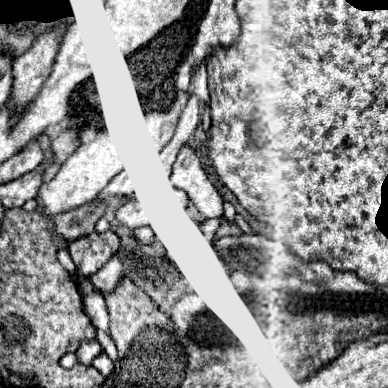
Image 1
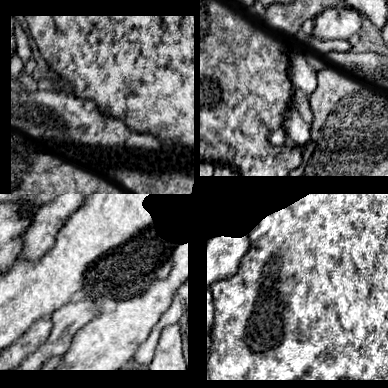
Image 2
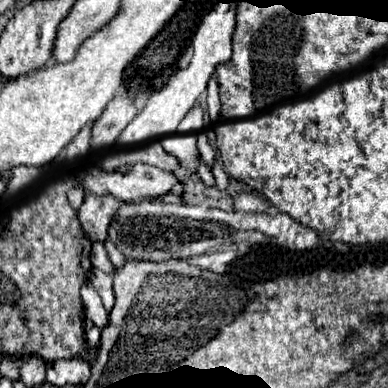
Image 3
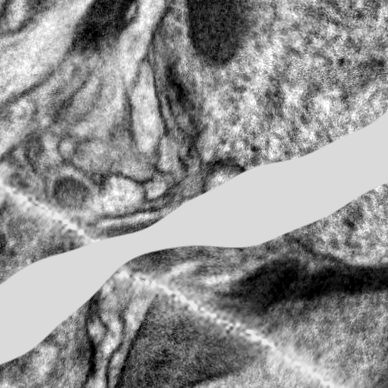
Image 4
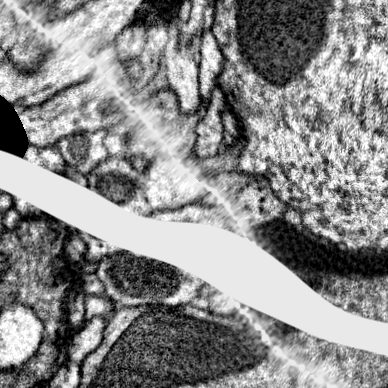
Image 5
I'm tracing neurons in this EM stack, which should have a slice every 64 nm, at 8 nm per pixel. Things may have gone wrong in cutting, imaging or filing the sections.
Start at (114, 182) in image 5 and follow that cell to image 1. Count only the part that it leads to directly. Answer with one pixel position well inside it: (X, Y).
(136, 214)

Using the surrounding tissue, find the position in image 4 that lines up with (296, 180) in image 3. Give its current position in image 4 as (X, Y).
(268, 152)

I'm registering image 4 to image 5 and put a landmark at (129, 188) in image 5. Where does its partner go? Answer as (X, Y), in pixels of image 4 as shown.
(86, 194)

